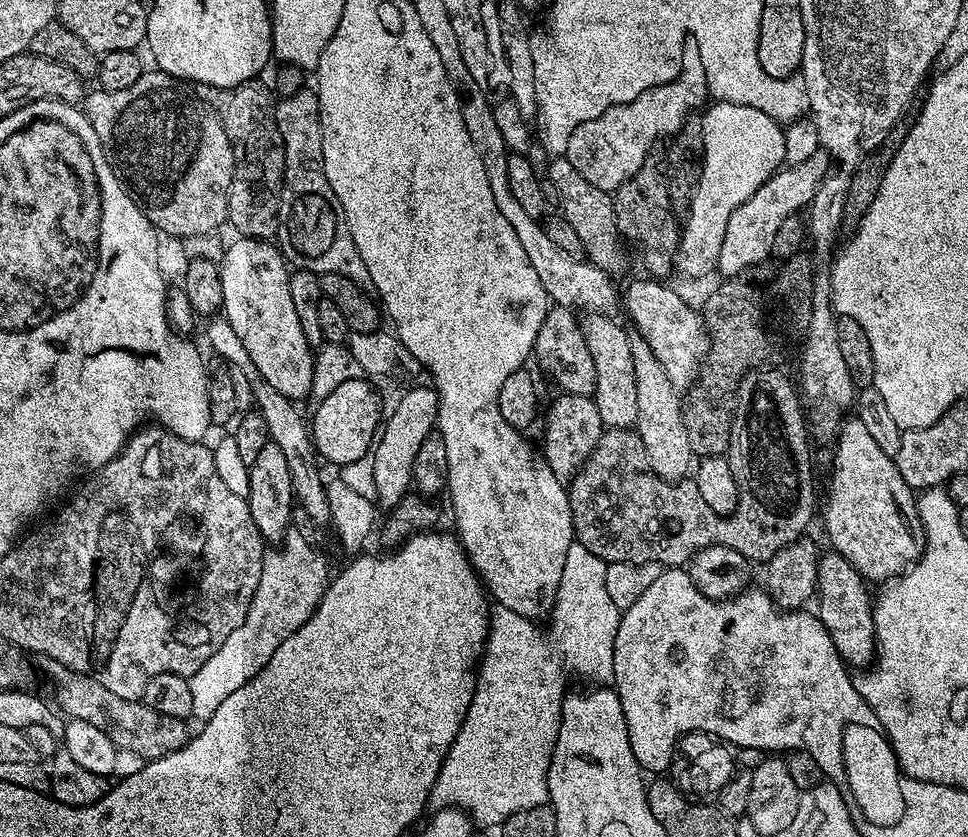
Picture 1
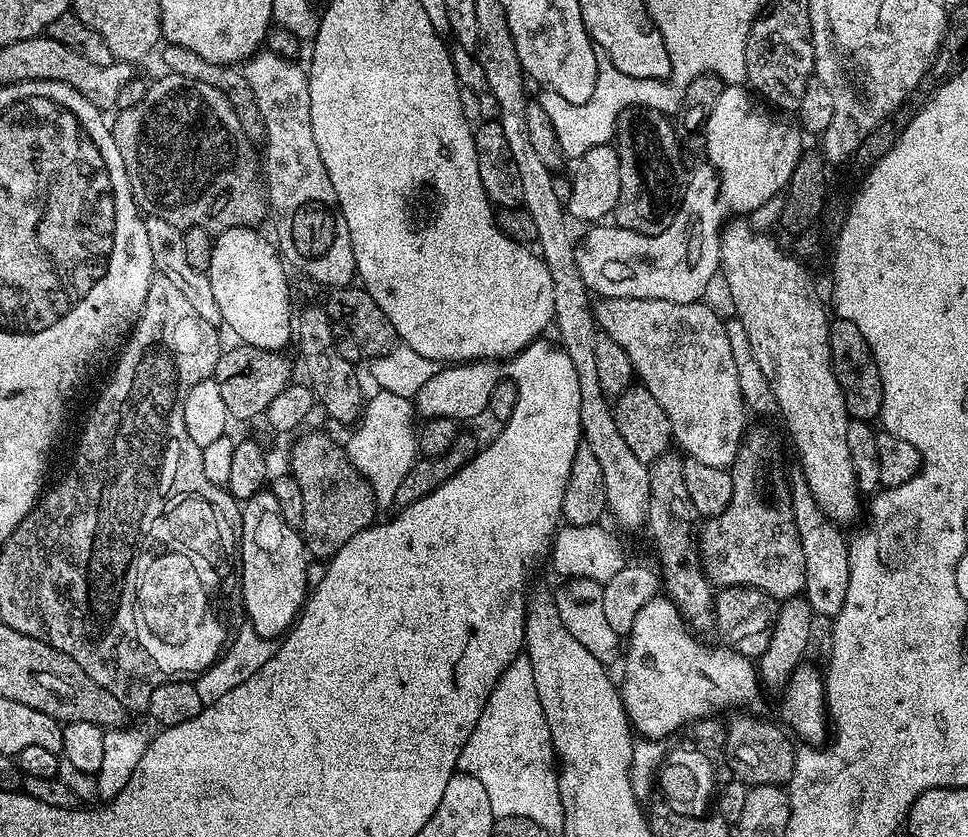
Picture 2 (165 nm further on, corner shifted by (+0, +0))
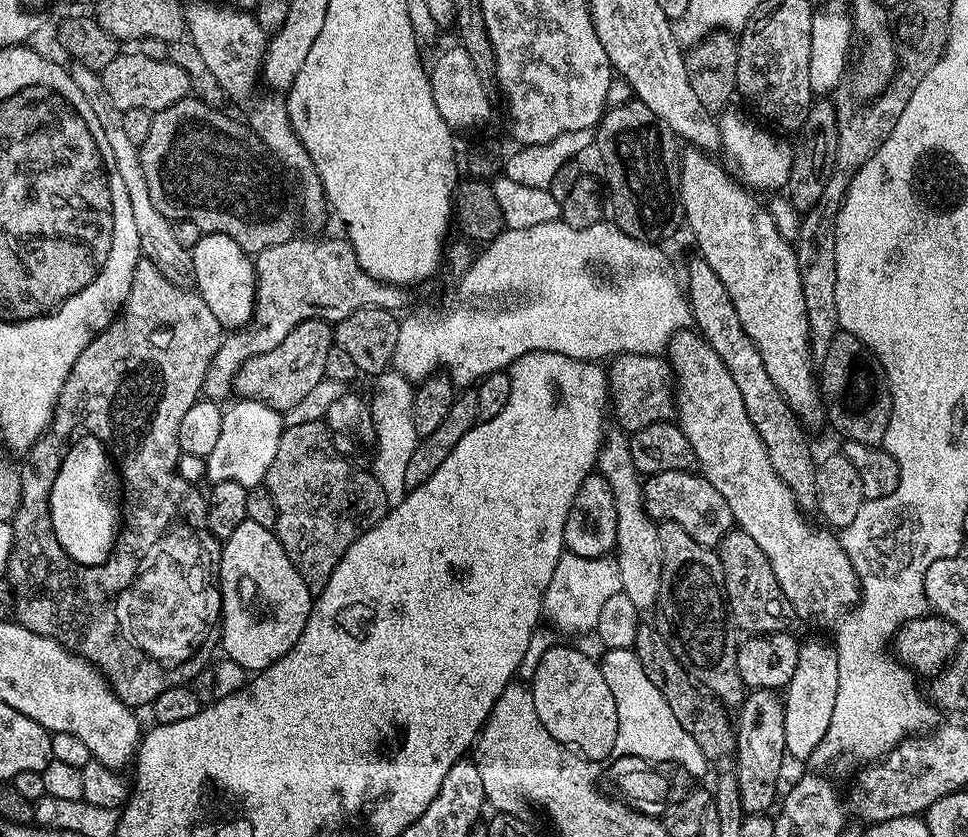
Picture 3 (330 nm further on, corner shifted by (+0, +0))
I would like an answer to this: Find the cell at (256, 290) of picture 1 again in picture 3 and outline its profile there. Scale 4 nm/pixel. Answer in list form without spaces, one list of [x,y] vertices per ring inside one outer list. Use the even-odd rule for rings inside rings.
[[[217,232],[201,235],[190,251],[195,291],[199,292],[206,306],[210,306],[214,318],[218,318],[225,330],[245,327],[256,308],[256,265],[253,257],[244,252],[234,238]]]

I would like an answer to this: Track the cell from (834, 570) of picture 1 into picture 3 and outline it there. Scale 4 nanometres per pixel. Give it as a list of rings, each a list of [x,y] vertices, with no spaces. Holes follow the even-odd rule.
[[[695,259],[688,264],[688,284],[686,283],[688,306],[692,310],[695,327],[704,340],[714,346],[718,358],[726,362],[726,370],[730,370],[730,378],[734,378],[734,383],[742,394],[746,414],[750,414],[750,422],[754,422],[754,430],[758,430],[758,438],[762,438],[762,446],[766,446],[766,454],[770,454],[770,466],[774,466],[774,474],[786,482],[800,509],[815,509],[817,461],[812,460],[812,448],[804,437],[805,429],[790,410],[778,386],[774,386],[770,374],[766,374],[762,354],[758,354],[750,334],[742,330],[742,322],[738,322],[738,310],[734,310],[734,302],[730,302],[730,294],[726,294],[722,278],[710,270],[704,259]]]

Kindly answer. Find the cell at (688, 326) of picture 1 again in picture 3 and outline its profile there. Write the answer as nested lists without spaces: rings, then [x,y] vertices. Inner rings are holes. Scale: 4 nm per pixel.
[[[681,330],[672,335],[666,352],[675,376],[674,416],[682,434],[686,434],[686,442],[690,442],[694,450],[702,475],[714,490],[718,490],[718,494],[722,494],[722,498],[726,498],[735,527],[750,534],[750,538],[758,542],[762,554],[766,554],[770,570],[774,570],[774,578],[778,578],[778,586],[782,586],[782,594],[786,594],[793,613],[820,628],[827,624],[835,625],[860,602],[861,576],[854,570],[850,558],[846,558],[846,550],[842,550],[839,539],[831,531],[815,528],[804,517],[807,515],[796,505],[794,494],[786,482],[774,474],[770,454],[766,454],[766,446],[762,446],[762,438],[758,438],[758,430],[754,430],[754,422],[750,422],[750,414],[746,414],[738,385],[734,378],[730,378],[730,370],[726,370],[726,362],[718,358],[714,346],[710,346],[699,331]]]

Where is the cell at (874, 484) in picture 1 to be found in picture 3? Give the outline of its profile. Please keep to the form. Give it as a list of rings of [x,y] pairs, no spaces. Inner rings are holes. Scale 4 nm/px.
[[[691,146],[683,149],[680,157],[680,197],[682,198],[682,206],[684,207],[686,228],[692,231],[692,236],[696,239],[696,248],[700,251],[697,253],[708,263],[710,270],[714,270],[714,274],[718,274],[718,278],[722,278],[722,286],[726,286],[726,294],[730,294],[730,302],[734,302],[734,310],[738,310],[738,322],[742,322],[742,330],[746,330],[746,334],[750,334],[750,338],[754,342],[758,354],[762,354],[762,363],[766,366],[766,374],[770,374],[770,379],[774,381],[774,386],[778,386],[778,390],[786,398],[786,402],[790,406],[792,413],[796,416],[796,419],[804,426],[820,423],[823,425],[826,420],[824,401],[820,395],[818,368],[814,363],[812,355],[811,332],[807,324],[806,299],[803,297],[802,275],[799,274],[795,247],[786,238],[782,238],[782,234],[778,234],[778,228],[774,226],[774,220],[768,213],[767,207],[763,203],[759,204],[751,196],[753,193],[735,175],[733,176],[709,153],[702,152],[700,149]]]

